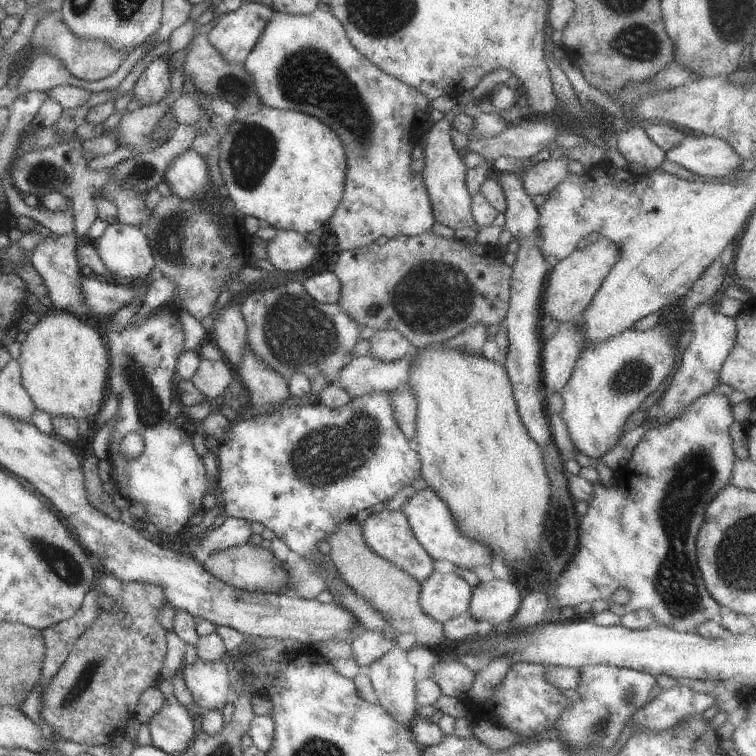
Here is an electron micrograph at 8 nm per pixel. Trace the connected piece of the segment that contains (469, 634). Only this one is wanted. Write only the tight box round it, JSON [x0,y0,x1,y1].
[443,612,494,642]

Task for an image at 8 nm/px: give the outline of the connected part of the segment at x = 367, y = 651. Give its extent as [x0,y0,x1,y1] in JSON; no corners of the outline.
[350,631,397,670]

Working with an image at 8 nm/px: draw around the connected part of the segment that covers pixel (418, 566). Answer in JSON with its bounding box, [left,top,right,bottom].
[361,510,434,583]

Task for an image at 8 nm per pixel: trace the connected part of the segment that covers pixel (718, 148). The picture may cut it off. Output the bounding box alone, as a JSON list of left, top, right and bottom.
[665,133,741,180]

